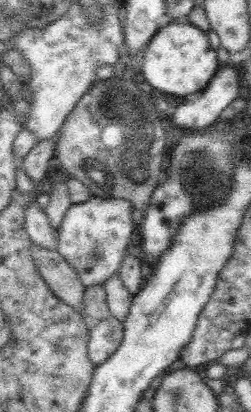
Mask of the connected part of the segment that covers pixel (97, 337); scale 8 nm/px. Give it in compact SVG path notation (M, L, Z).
M111 315L100 320L100 323L89 331L89 337L89 358L96 367L118 349L124 337L123 322Z

